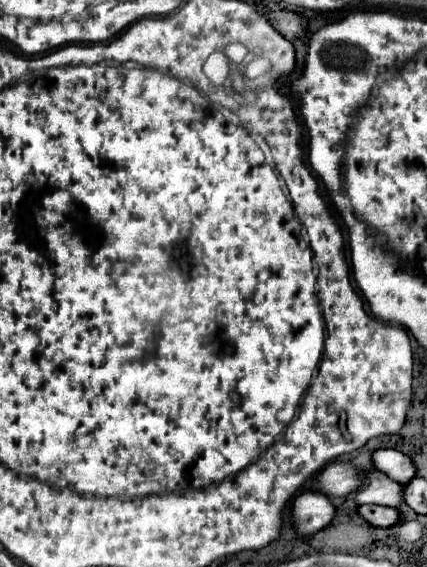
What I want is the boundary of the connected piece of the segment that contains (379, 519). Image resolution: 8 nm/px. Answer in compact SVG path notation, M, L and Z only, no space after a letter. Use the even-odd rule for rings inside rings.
M360 505L358 513L374 527L392 527L400 521L400 513L392 507L380 507L380 505Z

